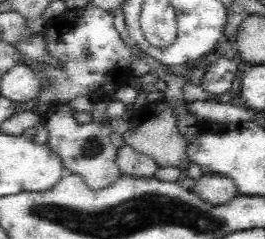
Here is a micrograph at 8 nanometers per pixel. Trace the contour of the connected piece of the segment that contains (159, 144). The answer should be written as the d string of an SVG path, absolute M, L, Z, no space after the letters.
M167 100L148 102L131 119L130 128L122 135L124 143L129 144L135 152L152 158L159 168L178 167L186 170L192 164L187 154L188 142L178 131L176 122L176 114Z

